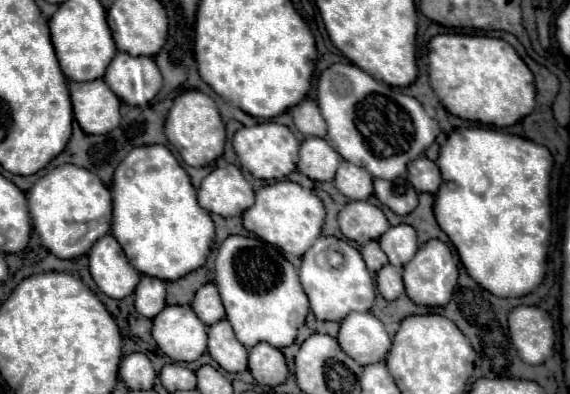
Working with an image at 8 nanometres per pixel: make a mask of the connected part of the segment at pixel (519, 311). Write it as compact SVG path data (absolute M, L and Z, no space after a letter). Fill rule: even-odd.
M521 304L509 312L509 336L525 364L543 364L553 354L553 320L537 306Z

